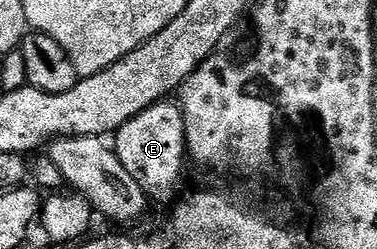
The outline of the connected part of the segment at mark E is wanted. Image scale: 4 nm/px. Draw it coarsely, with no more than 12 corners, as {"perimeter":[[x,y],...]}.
{"perimeter":[[163,99],[112,148],[151,202],[177,200],[188,155],[182,108]]}

